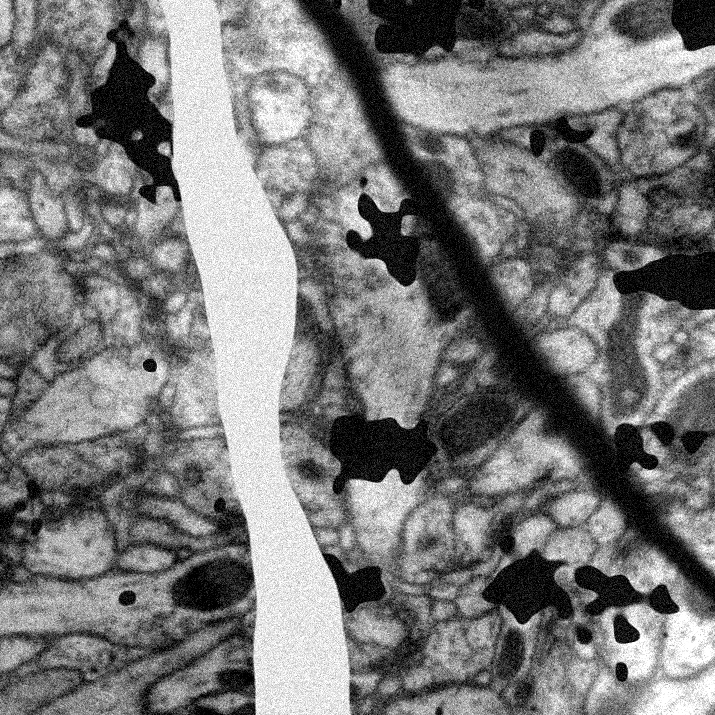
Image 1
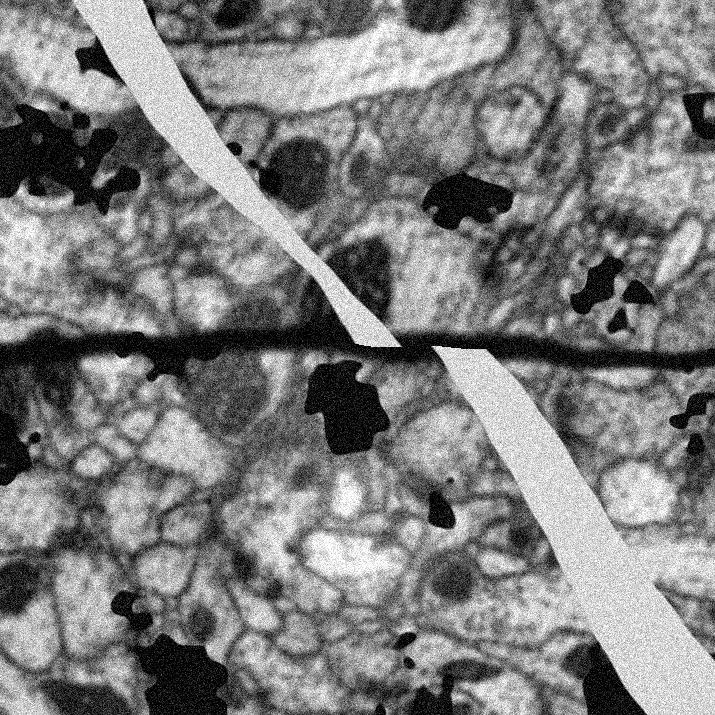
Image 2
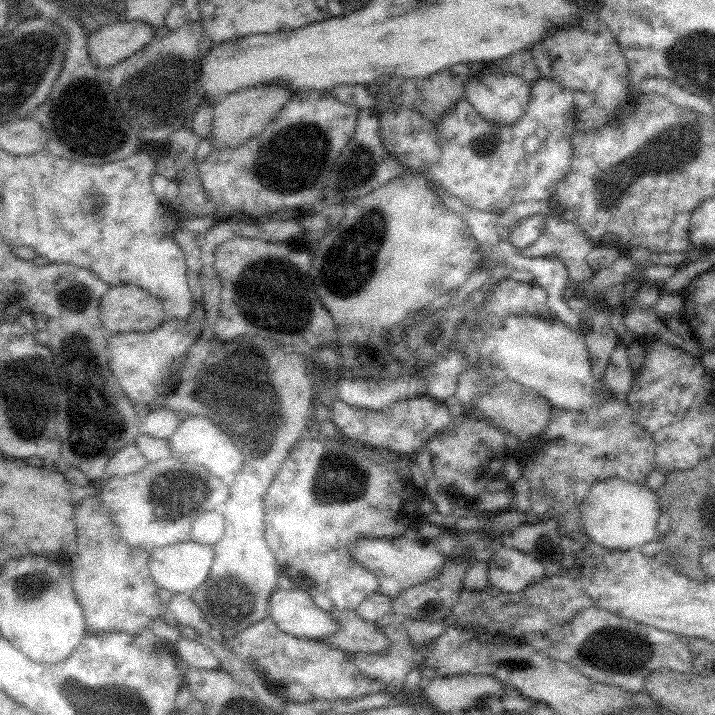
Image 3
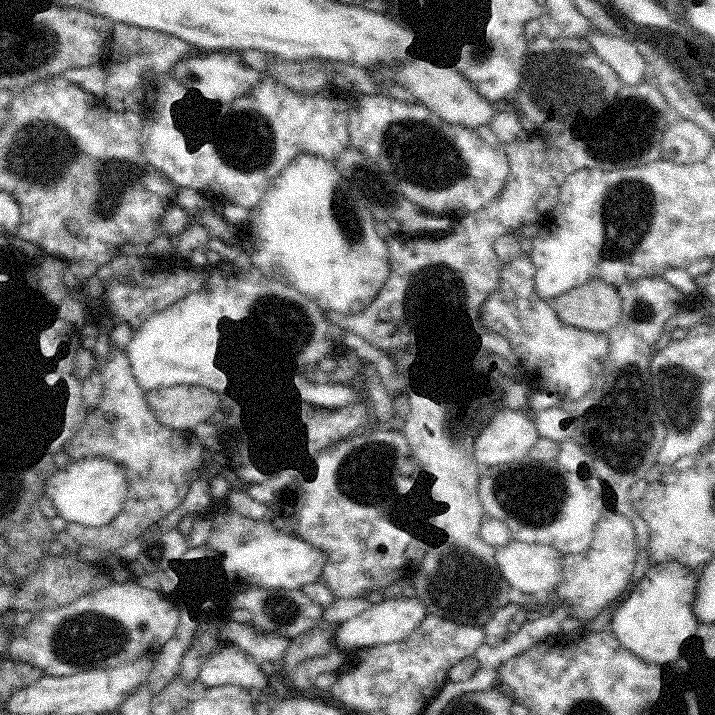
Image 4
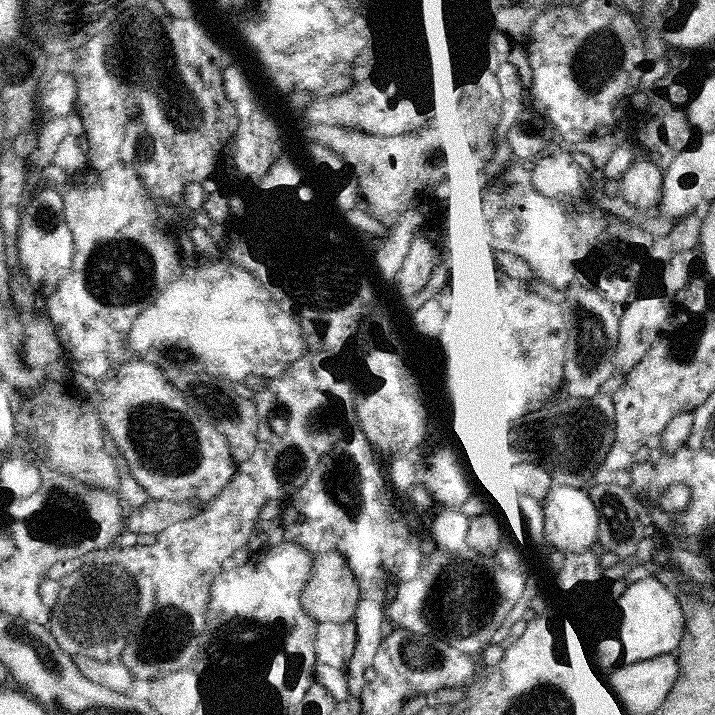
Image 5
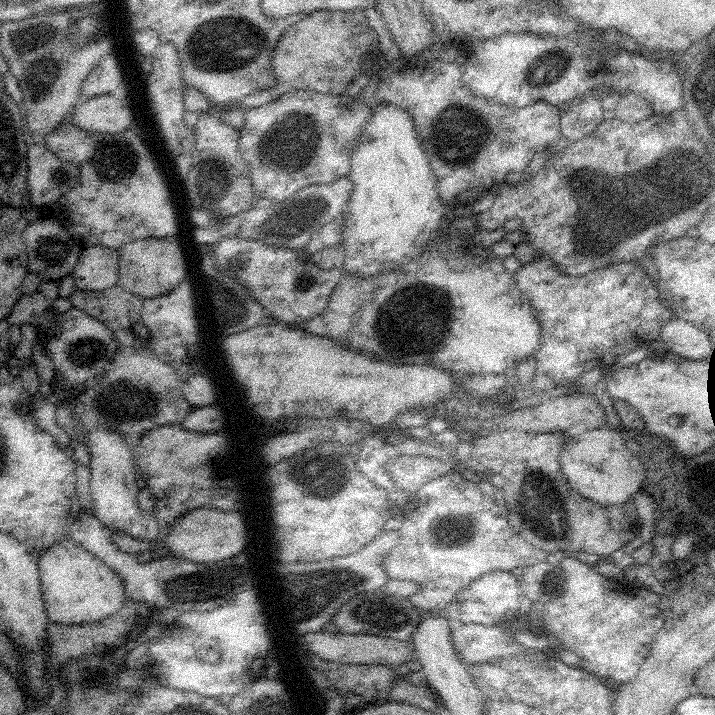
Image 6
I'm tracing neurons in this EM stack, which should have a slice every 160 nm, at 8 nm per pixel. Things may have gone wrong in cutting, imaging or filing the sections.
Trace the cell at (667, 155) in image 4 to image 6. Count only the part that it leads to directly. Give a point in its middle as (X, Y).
(103, 114)

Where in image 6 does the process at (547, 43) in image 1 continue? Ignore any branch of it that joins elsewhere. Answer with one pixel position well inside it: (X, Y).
(108, 74)

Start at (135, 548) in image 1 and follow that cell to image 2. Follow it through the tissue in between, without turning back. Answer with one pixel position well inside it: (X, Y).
(491, 563)

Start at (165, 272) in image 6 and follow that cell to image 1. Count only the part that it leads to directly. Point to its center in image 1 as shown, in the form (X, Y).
(559, 353)

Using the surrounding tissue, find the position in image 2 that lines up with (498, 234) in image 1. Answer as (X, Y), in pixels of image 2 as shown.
(204, 248)

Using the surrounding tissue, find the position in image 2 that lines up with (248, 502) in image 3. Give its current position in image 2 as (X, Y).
(224, 498)

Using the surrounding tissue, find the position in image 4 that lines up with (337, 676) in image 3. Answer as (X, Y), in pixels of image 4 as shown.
(367, 676)

